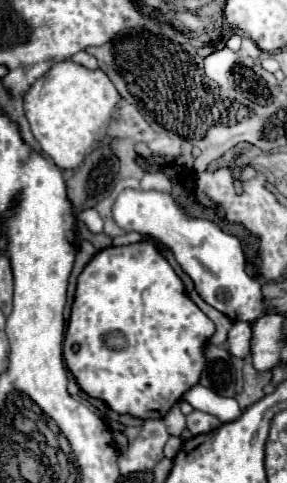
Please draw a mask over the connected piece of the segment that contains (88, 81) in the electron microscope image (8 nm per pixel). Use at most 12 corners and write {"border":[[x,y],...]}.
{"border":[[61,61],[23,95],[41,149],[75,169],[121,95]]}

